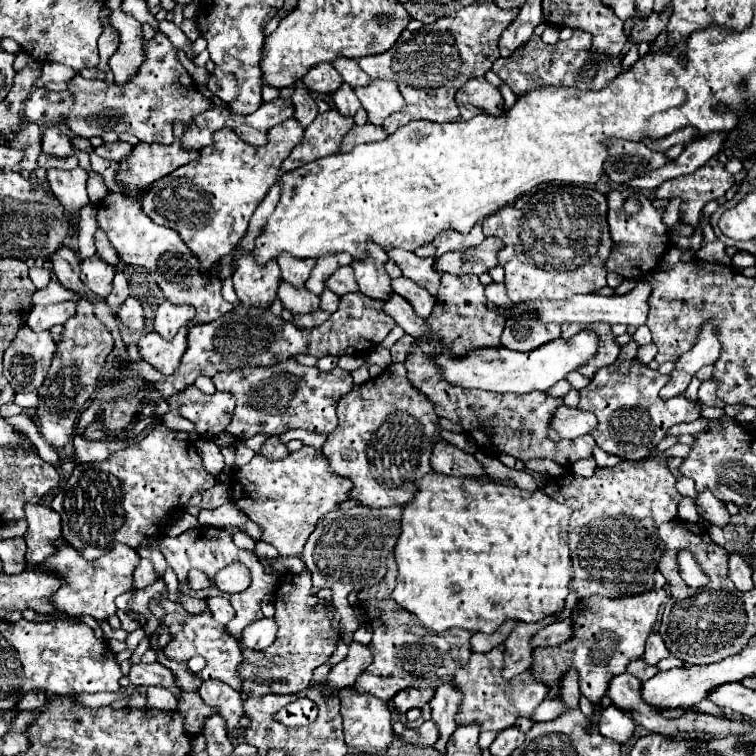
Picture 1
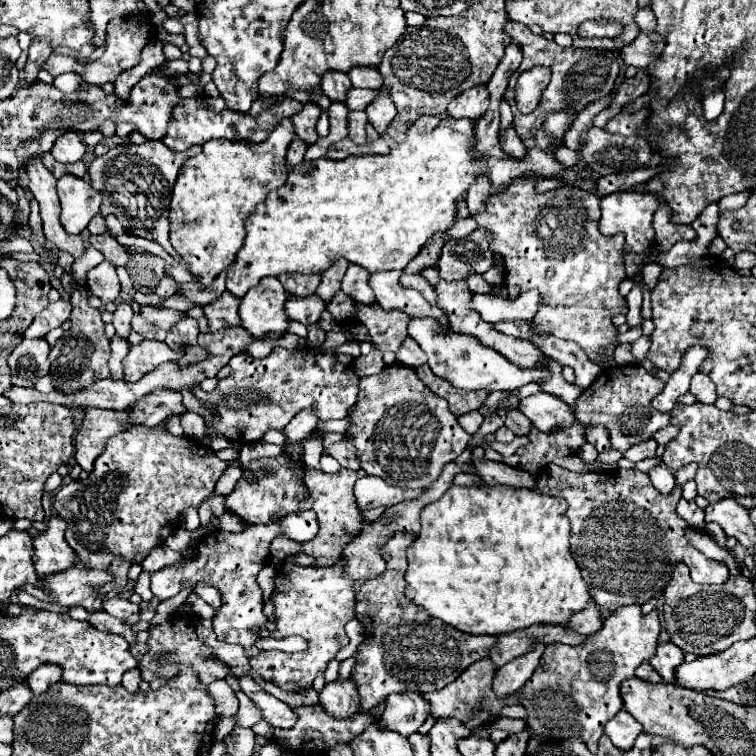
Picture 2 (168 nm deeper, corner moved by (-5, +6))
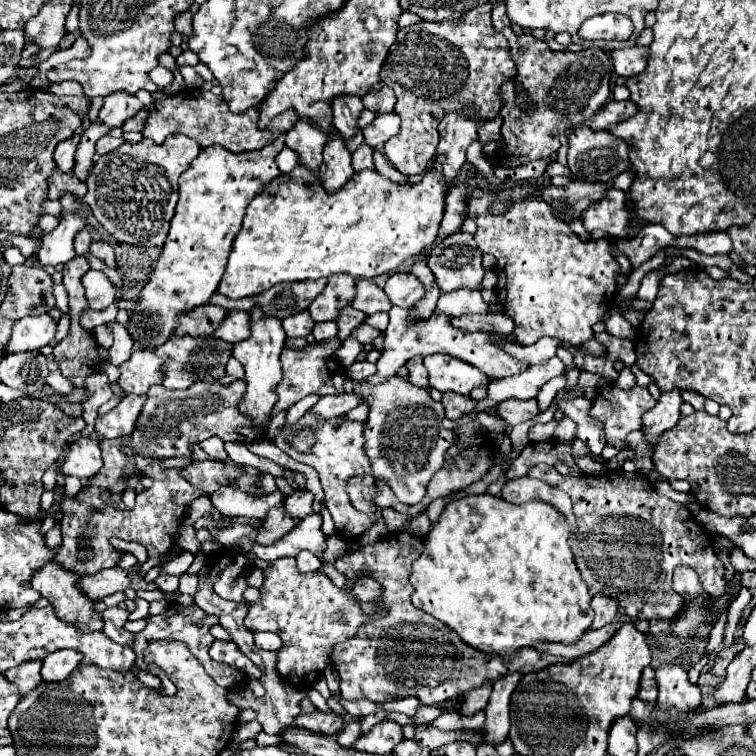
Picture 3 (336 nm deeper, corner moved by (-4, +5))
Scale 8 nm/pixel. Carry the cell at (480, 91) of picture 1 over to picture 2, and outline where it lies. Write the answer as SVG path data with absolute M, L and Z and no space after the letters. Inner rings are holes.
M473 86L471 90L465 90L459 94L449 106L447 114L451 118L471 118L477 122L489 108L489 92L487 86Z

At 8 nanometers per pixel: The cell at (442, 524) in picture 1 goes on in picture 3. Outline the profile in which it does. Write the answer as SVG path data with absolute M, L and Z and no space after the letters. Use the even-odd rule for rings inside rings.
M466 495L450 501L426 535L422 555L412 565L412 603L452 627L464 643L486 653L506 655L538 641L574 643L582 631L590 629L594 613L590 609L592 595L578 575L568 547L568 531L570 525L562 513L544 501L514 505L494 495Z

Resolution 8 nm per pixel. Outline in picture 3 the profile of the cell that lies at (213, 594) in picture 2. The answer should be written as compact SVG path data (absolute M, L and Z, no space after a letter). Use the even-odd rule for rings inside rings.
M182 575L180 577L180 593L188 593L188 595L196 595L198 593L198 575Z

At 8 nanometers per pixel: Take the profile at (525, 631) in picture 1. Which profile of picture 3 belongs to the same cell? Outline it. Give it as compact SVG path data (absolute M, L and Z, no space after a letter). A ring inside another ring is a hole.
M514 671L502 675L494 681L494 689L490 701L486 705L486 725L484 725L484 741L486 743L502 743L508 739L510 729L510 697L522 677L522 671Z

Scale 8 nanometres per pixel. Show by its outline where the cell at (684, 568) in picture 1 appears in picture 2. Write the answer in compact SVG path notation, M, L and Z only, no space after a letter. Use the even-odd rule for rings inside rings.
M549 464L537 474L537 490L549 496L563 498L569 504L565 516L571 522L571 554L591 590L593 602L607 614L627 604L645 604L659 592L663 592L675 562L685 562L689 566L693 582L723 584L729 578L729 570L725 564L707 560L695 546L691 546L691 542L687 542L685 530L689 530L689 524L675 512L675 506L681 500L681 488L675 488L675 492L663 496L653 488L649 476L645 472L639 472L637 468L575 474Z

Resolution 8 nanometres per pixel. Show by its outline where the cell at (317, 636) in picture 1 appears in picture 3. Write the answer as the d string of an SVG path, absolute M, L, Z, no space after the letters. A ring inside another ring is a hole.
M294 557L272 561L270 567L264 569L264 577L264 585L260 587L262 599L250 605L246 627L254 633L278 633L284 641L278 659L278 675L296 687L310 687L310 683L326 669L334 645L354 637L358 627L368 621L360 611L360 603L380 599L380 583L374 577L354 577L350 589L336 587L322 571L300 573ZM334 613L342 613L342 617L334 621Z

